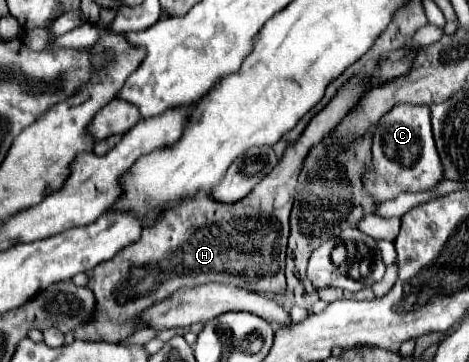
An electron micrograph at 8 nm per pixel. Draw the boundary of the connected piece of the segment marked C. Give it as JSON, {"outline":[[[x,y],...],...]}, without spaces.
{"outline":[[[395,104],[381,120],[373,134],[373,166],[363,174],[363,184],[375,202],[395,200],[403,192],[433,190],[445,180],[443,166],[435,148],[429,106]]]}

